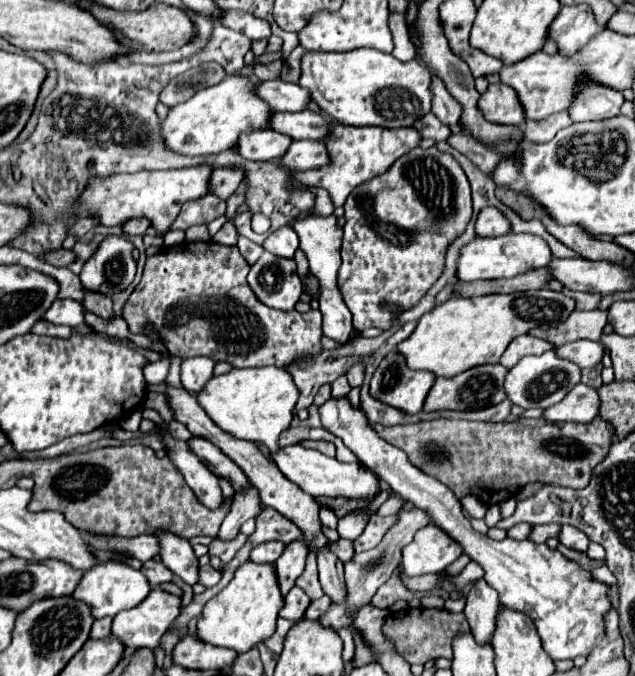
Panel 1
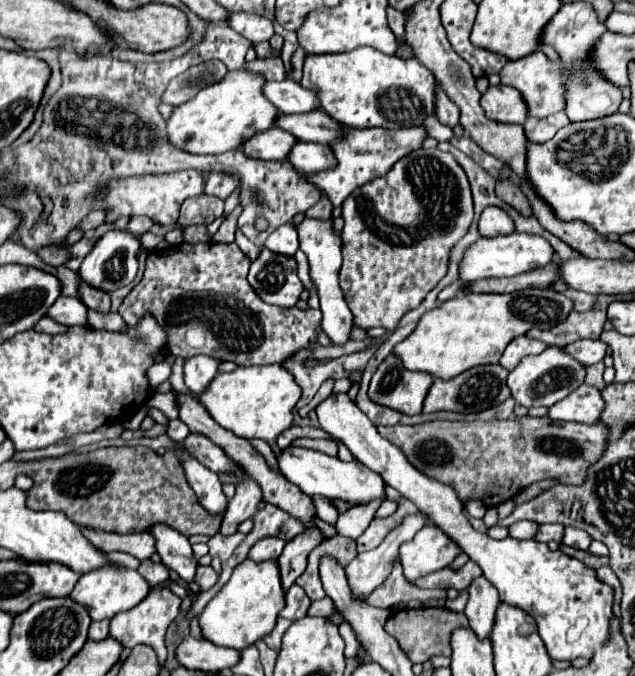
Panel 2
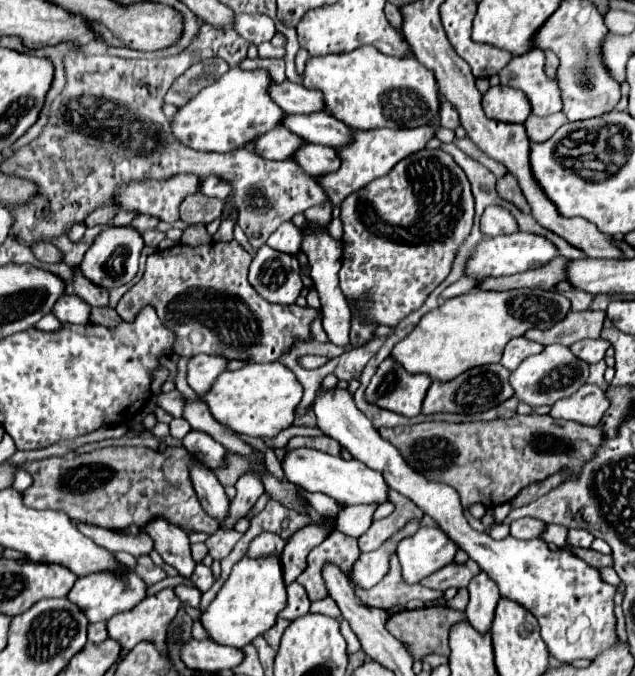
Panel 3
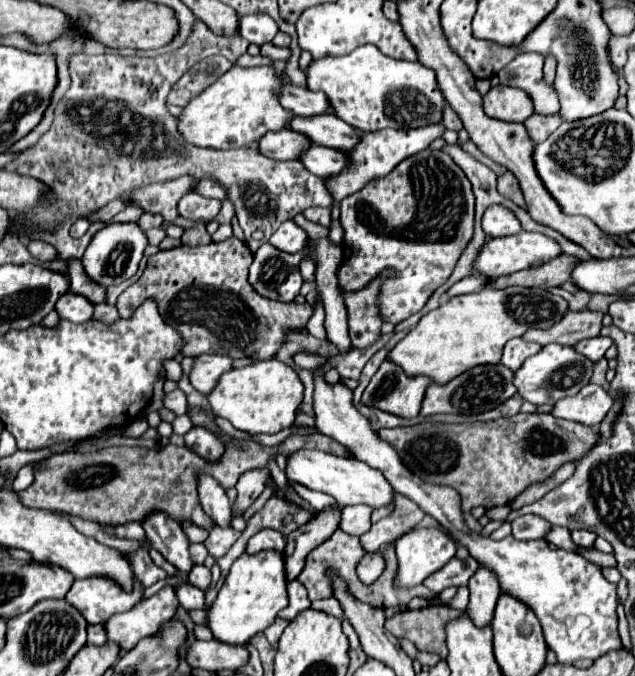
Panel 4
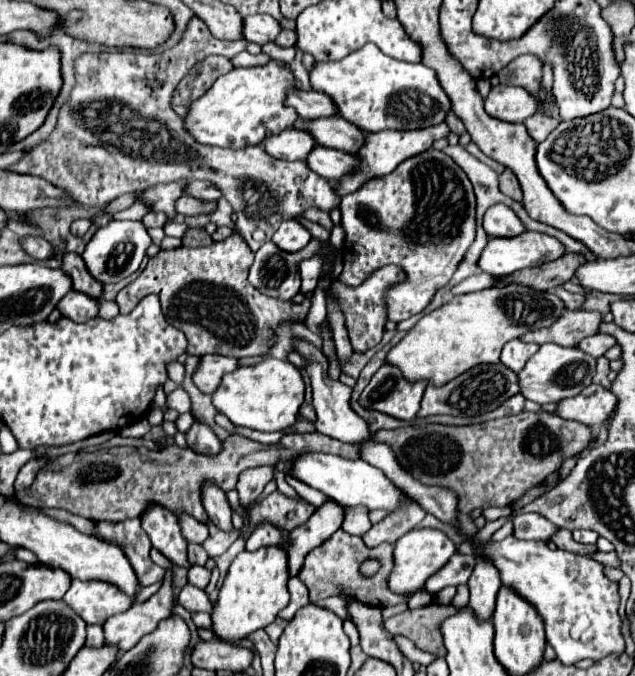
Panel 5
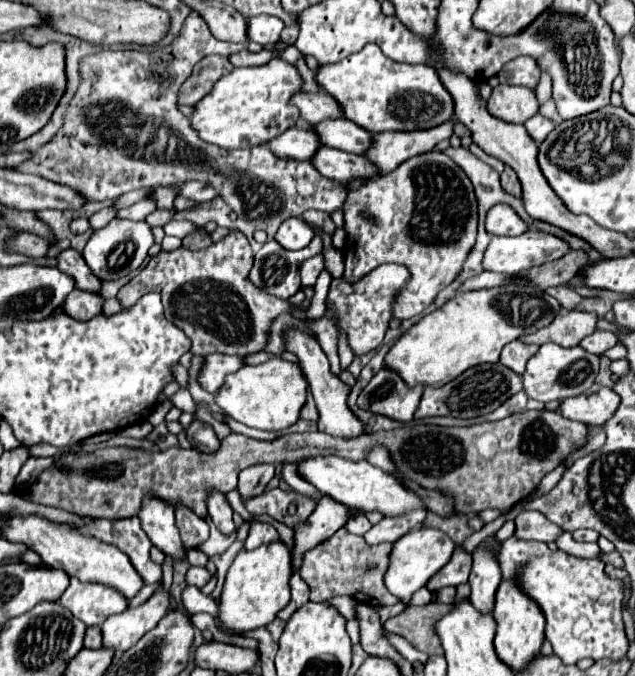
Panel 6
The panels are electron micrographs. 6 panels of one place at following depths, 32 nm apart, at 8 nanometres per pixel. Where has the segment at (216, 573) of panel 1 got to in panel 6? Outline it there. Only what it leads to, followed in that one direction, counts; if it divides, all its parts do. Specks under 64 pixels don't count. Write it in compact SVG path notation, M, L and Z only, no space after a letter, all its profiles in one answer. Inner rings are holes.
M190 566L190 568L188 568L186 582L188 582L190 586L202 588L202 586L206 586L208 580L210 580L210 572L208 572L206 568L200 568L200 566Z

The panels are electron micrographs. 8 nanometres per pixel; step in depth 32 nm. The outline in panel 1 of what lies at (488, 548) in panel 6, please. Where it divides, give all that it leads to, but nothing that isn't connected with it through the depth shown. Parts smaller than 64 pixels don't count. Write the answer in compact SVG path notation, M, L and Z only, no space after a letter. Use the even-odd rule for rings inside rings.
M478 580L466 598L464 616L470 624L474 638L480 644L490 644L492 634L496 630L496 614L498 614L498 592L490 588L484 580Z

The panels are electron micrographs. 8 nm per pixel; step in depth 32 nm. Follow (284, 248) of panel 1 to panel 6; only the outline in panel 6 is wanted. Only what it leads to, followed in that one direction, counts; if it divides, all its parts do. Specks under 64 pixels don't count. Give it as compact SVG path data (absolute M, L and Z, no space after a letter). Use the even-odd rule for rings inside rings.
M302 218L284 220L274 236L274 240L286 250L302 250L310 244L312 238L314 238L314 232Z

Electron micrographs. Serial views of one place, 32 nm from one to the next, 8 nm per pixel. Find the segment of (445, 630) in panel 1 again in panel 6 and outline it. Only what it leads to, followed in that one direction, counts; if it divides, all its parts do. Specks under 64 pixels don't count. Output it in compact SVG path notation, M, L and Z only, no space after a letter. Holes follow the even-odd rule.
M430 602L426 606L408 606L404 612L386 622L386 630L404 636L408 642L412 642L414 648L426 654L444 654L440 638L434 630L434 622L438 622L450 610L452 606L440 602Z

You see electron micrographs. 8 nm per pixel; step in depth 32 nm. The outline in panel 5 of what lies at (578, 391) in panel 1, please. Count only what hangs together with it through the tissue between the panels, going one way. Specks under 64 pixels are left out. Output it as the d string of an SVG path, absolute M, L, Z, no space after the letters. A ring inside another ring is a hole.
M590 384L578 396L564 398L562 402L558 402L554 414L594 428L594 426L600 426L614 412L616 404L618 404L618 398L610 390L598 384Z

